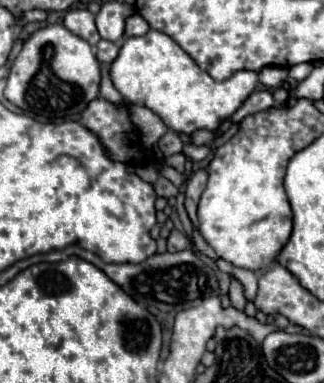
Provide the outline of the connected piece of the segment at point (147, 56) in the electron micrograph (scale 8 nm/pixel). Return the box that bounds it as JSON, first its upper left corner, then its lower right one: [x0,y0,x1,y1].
[109,30,257,134]

